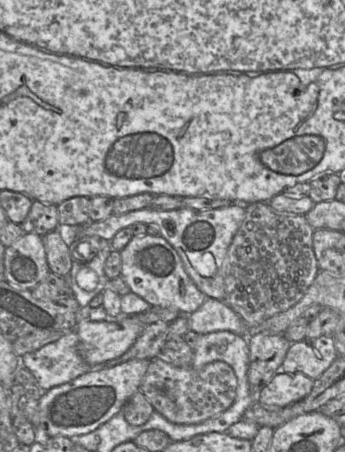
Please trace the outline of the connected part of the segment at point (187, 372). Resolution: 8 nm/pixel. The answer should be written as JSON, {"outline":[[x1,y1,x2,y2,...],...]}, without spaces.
{"outline":[[162,357,150,360,140,391,154,409,176,424,198,424,227,410,235,400,237,377,230,365,214,361,201,369,177,367]]}

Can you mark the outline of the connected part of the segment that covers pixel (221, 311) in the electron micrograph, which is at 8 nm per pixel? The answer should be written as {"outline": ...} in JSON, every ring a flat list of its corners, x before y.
{"outline":[[211,297,188,315,189,330,200,335,217,331,230,331,249,336,252,330,224,301]]}

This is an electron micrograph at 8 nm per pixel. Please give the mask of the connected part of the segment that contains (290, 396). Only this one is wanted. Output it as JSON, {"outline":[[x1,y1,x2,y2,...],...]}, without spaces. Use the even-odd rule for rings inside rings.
{"outline":[[278,371,257,394,257,402,263,406,286,407,310,394,314,380,303,373]]}

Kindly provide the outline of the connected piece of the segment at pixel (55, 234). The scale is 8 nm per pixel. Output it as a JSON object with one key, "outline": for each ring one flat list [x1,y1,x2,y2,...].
{"outline":[[59,225,43,236,49,269,54,274,67,277,73,260,69,254,69,239,76,239,76,229,81,225]]}

